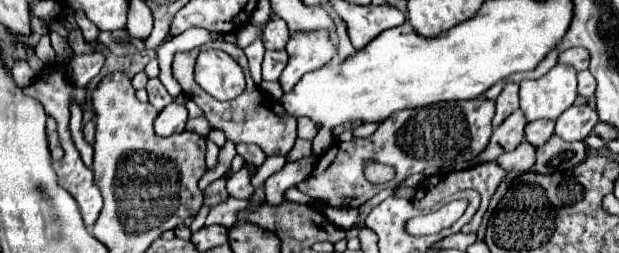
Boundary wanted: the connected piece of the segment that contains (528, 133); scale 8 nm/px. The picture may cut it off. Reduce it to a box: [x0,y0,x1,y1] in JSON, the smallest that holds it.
[525,120,553,146]

